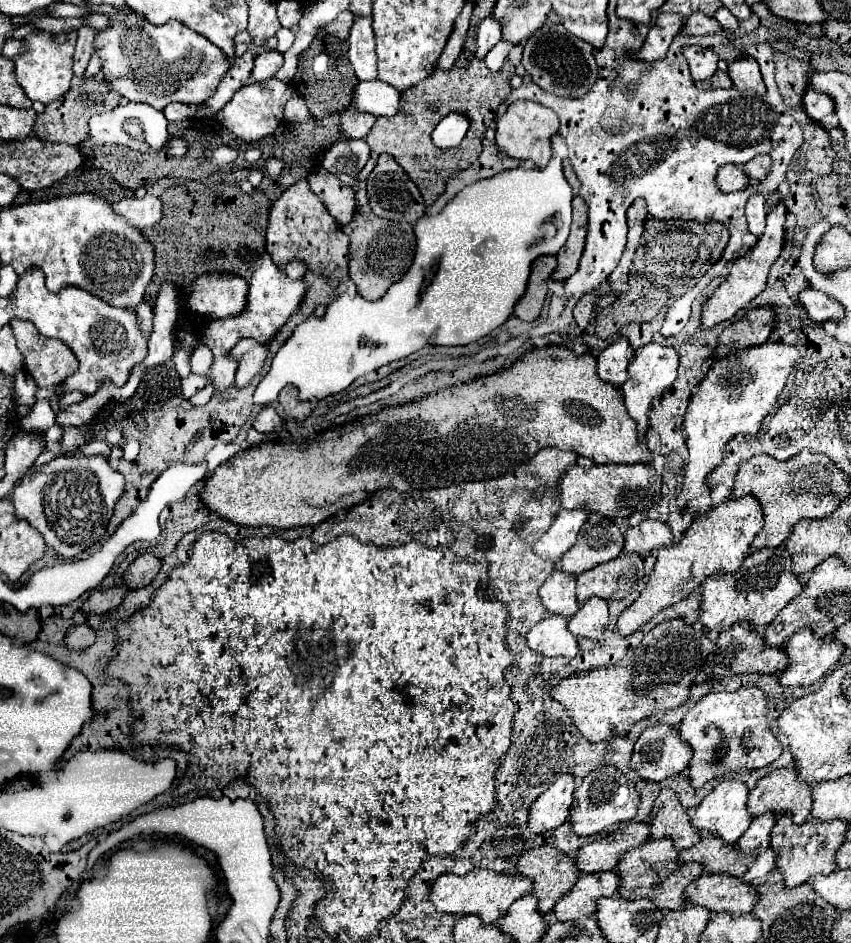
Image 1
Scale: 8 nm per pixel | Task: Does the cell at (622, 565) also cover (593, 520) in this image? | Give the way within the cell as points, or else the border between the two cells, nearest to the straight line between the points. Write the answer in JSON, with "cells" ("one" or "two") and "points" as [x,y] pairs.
{"cells":"two","points":[[576,575],[589,571],[599,564],[609,562],[609,560],[614,560],[622,553]]}

